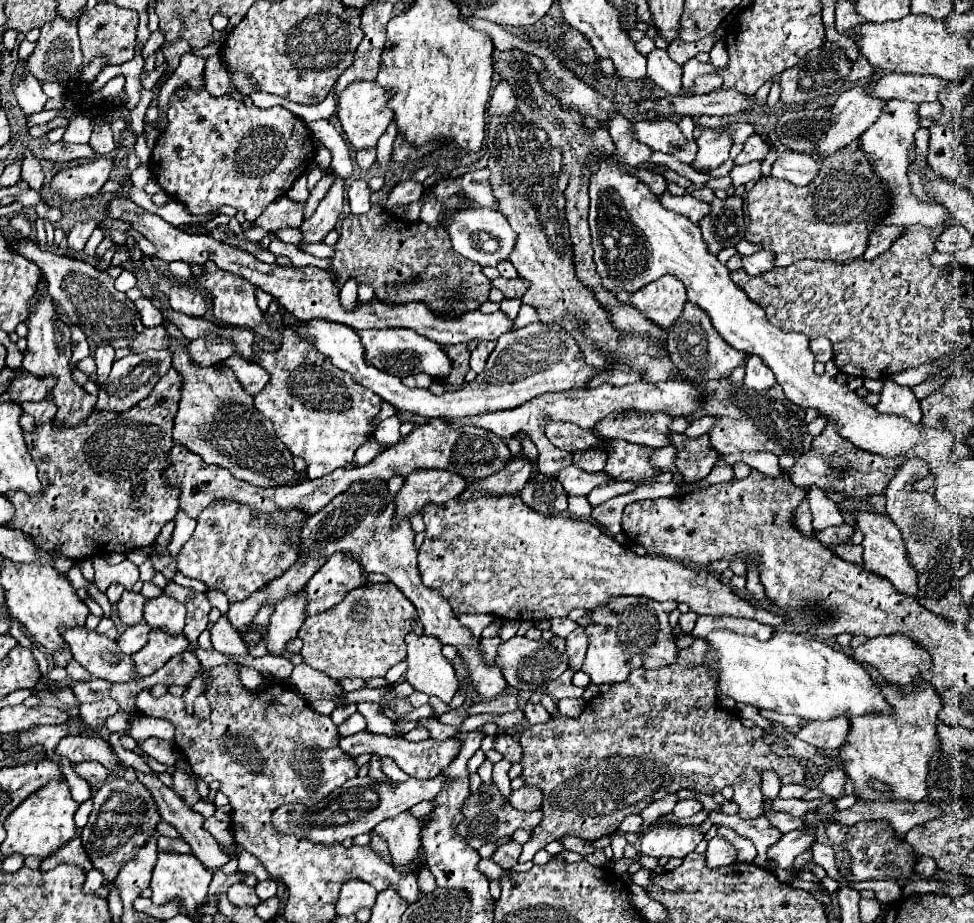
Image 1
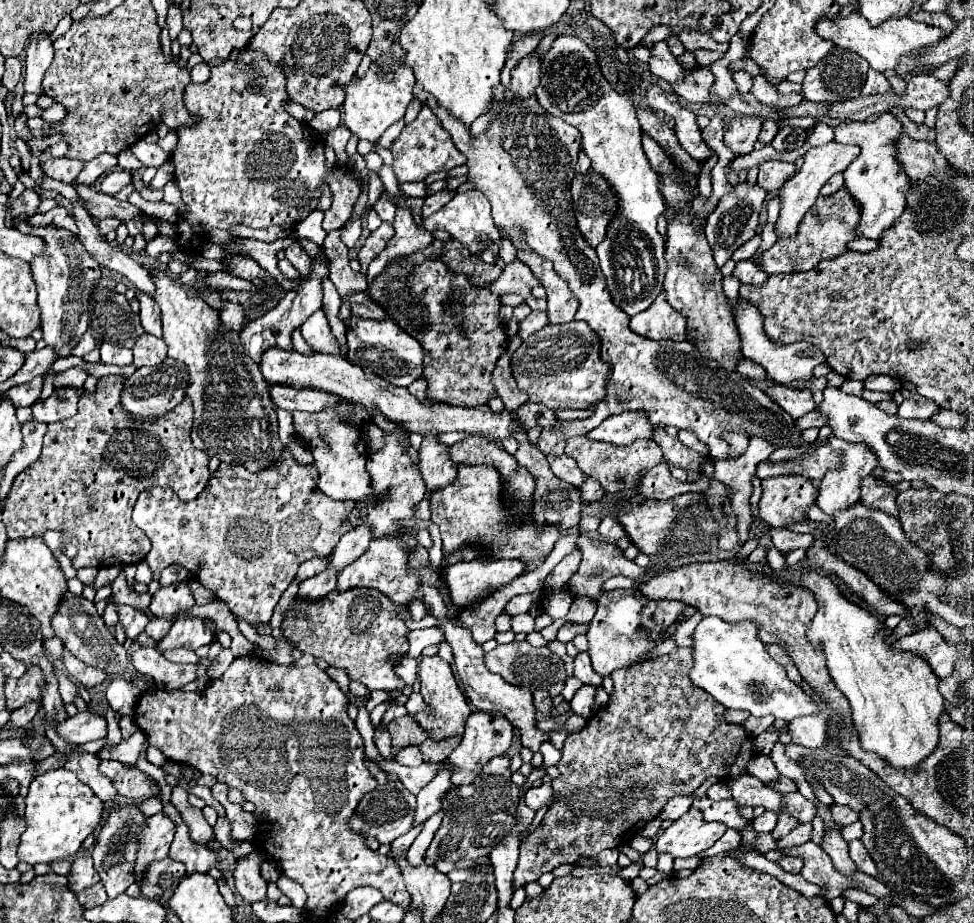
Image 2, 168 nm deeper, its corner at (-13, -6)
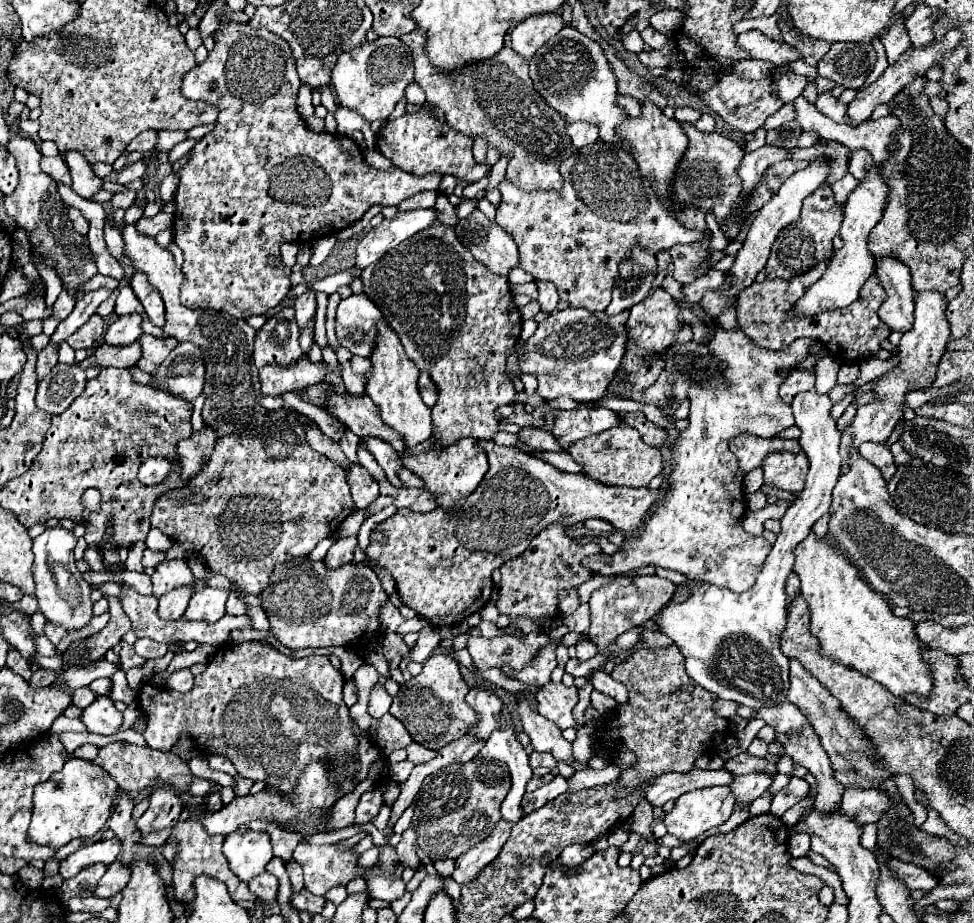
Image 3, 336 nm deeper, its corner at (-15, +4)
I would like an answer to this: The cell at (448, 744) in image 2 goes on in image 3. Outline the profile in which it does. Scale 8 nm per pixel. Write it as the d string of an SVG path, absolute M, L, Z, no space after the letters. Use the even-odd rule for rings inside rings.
M411 742L407 748L407 760L411 760L413 764L421 764L421 762L429 762L437 752L433 752L433 750L429 750L429 748L425 748L425 746L421 746L421 744L417 744L417 742Z

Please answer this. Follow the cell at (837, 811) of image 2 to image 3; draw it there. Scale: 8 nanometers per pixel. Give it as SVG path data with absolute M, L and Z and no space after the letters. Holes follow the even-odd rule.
M847 788L843 794L841 810L847 816L855 816L855 822L859 820L859 824L871 824L877 822L893 804L893 798L885 796L885 792L881 790Z

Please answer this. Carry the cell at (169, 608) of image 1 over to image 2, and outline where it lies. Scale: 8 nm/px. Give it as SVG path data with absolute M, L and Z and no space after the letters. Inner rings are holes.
M177 582L171 586L163 586L157 594L153 594L149 610L157 618L177 620L183 610L191 610L193 606L195 600L191 596L189 586L185 582Z

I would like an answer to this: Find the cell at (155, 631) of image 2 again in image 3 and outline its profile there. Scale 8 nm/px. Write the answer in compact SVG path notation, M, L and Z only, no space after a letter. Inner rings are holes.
M189 584L187 588L175 588L171 592L165 592L163 596L159 596L159 616L165 620L181 618L193 594L195 594L193 584Z

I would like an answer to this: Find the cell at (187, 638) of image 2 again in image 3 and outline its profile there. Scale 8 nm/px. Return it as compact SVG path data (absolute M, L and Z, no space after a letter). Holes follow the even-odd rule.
M203 588L203 590L195 592L195 596L191 598L183 618L185 620L205 620L205 622L213 624L225 616L227 596L229 596L227 590Z

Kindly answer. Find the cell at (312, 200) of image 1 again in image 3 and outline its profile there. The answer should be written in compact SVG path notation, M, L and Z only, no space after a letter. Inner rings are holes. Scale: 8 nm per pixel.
M221 16L221 24L215 30L215 48L209 52L207 60L203 64L197 64L191 72L187 72L187 76L183 78L183 96L189 100L205 100L211 102L215 106L219 106L219 118L217 118L217 128L203 136L201 142L191 150L191 160L179 168L179 190L175 194L175 214L173 214L173 236L177 246L183 250L183 276L185 282L181 284L181 304L187 308L209 308L209 310L217 310L217 312L227 312L235 318L247 320L249 316L259 316L259 314L267 314L267 310L275 308L285 294L291 288L291 268L285 268L283 264L279 266L269 266L269 256L281 256L281 244L285 242L309 242L315 238L321 238L321 234L333 232L333 230L343 230L347 226L351 226L353 222L357 222L371 206L379 204L379 206L397 206L399 202L411 198L417 192L423 190L439 190L441 184L441 174L429 174L429 176L411 176L409 172L403 172L397 166L391 166L389 170L377 170L373 166L367 166L363 160L363 154L359 150L358 144L355 144L351 138L341 136L341 134L315 134L305 126L305 120L299 116L295 100L297 100L297 90L299 90L299 76L297 76L297 68L295 68L295 58L291 54L289 44L281 38L275 36L273 32L269 32L267 28L253 28L249 24L237 24L227 20L225 16Z

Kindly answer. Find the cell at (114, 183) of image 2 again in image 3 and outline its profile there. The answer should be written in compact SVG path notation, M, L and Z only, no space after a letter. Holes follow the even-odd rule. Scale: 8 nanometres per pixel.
M137 160L137 162L129 164L129 166L125 166L125 168L119 172L117 182L119 182L119 184L127 184L127 182L133 182L133 180L139 180L139 178L145 174L147 166L149 166L149 164L147 164L145 160Z

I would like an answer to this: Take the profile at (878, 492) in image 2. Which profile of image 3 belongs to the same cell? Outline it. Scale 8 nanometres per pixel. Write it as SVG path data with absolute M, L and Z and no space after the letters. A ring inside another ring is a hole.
M871 442L861 444L859 454L871 464L875 464L883 472L885 480L891 480L891 476L895 474L895 462L887 444L871 444Z

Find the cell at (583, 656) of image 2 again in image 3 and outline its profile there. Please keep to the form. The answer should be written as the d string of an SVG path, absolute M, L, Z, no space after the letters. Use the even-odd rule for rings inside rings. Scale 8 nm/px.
M597 672L597 674L593 676L593 686L595 686L595 690L599 690L599 692L611 696L611 698L615 698L615 702L617 702L619 706L621 706L621 704L627 704L625 686L619 684L617 680L613 680L609 674Z

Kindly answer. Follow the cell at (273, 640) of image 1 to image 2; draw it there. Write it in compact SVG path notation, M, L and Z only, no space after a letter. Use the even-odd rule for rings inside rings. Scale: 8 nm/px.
M323 570L321 574L301 582L297 598L301 598L301 602L321 602L321 598L327 598L327 594L335 590L335 582L337 582L337 572Z

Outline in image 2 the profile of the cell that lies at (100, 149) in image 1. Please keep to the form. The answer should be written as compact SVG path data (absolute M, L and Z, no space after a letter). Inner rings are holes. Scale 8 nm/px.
M99 156L99 158L93 158L85 164L85 168L81 170L81 174L75 178L73 186L77 188L79 184L93 184L99 176L103 176L105 172L109 172L109 168L117 166L117 156Z

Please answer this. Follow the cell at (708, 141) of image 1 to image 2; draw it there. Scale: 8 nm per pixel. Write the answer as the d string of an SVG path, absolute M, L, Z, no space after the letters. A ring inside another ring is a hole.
M735 118L725 126L725 146L735 156L745 156L753 150L753 144L761 130L761 118Z

